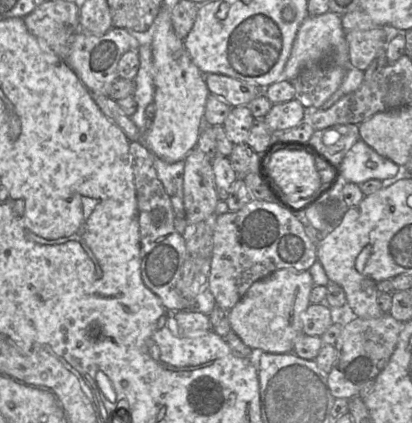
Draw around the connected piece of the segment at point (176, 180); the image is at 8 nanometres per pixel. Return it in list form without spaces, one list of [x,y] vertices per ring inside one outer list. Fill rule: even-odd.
[[[154,155],[154,167],[167,192],[177,218],[185,218],[183,204],[184,160],[169,163]]]

